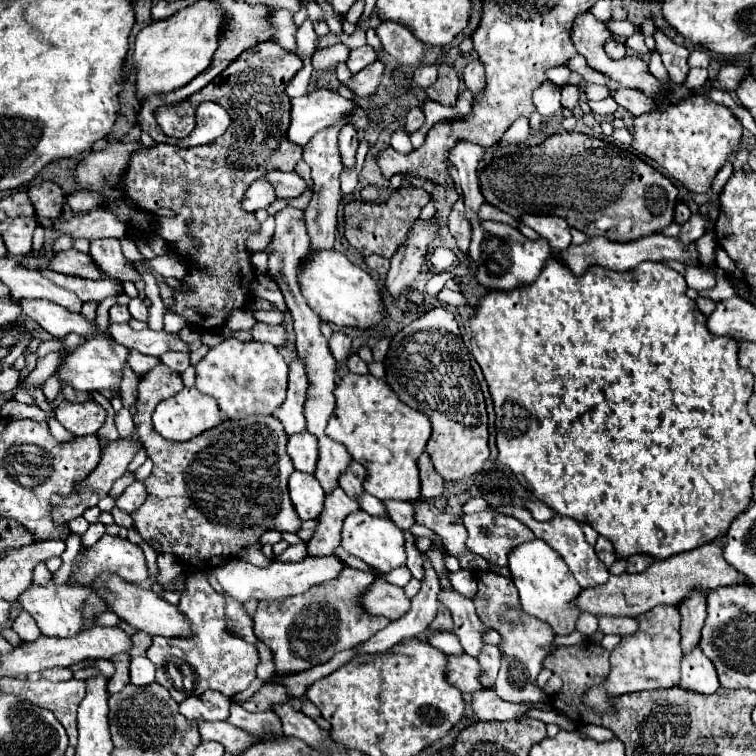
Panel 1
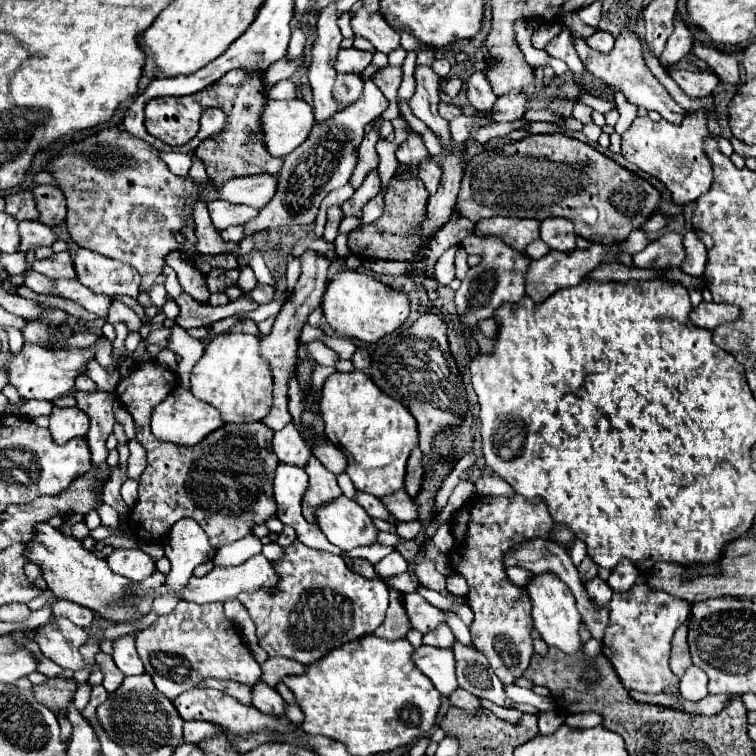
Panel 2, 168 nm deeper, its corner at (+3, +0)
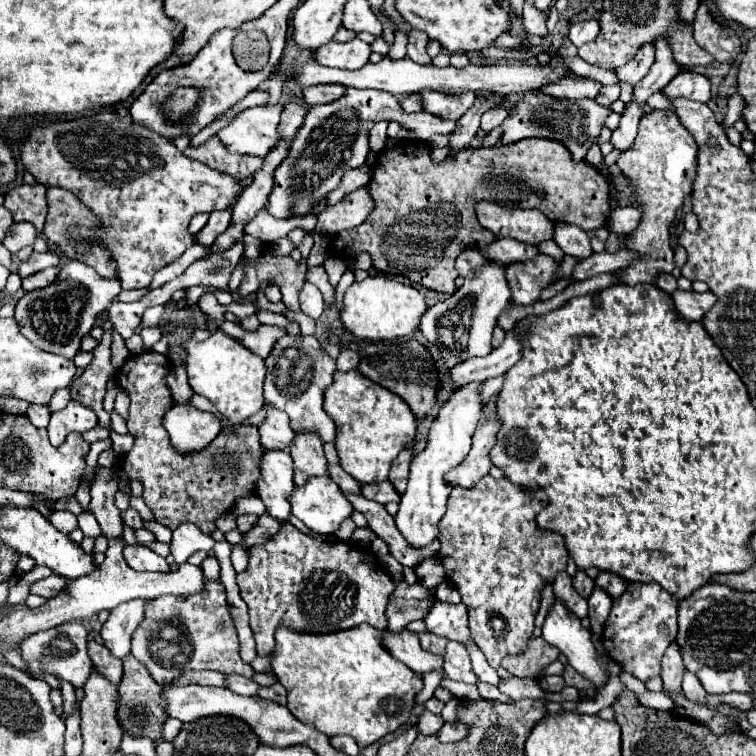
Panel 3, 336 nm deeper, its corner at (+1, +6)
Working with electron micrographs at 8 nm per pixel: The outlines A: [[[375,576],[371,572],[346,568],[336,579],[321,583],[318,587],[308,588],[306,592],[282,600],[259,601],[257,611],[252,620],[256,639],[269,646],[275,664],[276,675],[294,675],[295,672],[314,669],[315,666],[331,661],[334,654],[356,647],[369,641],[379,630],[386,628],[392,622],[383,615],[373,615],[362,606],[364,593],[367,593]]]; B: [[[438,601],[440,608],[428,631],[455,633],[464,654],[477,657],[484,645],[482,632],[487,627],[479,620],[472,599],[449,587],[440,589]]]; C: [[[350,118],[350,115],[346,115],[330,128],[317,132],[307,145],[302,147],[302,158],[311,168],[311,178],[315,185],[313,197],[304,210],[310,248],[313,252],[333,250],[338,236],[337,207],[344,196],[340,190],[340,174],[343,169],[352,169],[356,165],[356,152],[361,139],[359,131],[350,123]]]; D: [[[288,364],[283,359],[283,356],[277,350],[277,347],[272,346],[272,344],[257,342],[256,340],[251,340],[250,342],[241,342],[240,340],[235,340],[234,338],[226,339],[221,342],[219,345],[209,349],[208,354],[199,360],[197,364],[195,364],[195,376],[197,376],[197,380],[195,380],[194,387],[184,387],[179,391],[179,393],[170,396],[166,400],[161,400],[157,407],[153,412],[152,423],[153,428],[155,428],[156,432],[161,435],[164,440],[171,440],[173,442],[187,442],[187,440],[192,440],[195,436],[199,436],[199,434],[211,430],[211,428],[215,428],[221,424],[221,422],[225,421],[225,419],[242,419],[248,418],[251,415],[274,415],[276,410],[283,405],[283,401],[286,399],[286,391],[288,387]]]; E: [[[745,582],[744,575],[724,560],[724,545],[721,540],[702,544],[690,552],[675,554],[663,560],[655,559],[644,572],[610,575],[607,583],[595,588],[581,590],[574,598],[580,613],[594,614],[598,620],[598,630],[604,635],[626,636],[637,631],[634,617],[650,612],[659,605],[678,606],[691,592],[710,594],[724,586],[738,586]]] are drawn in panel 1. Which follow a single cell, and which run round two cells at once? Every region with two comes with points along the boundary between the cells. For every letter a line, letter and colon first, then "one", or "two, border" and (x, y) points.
A: one
B: two, border (440, 604), (450, 613), (453, 632)
C: two, border (349, 123), (337, 135), (338, 153), (344, 168)
D: two, border (193, 387), (210, 395), (226, 418)
E: two, border (596, 615), (621, 615), (633, 618)

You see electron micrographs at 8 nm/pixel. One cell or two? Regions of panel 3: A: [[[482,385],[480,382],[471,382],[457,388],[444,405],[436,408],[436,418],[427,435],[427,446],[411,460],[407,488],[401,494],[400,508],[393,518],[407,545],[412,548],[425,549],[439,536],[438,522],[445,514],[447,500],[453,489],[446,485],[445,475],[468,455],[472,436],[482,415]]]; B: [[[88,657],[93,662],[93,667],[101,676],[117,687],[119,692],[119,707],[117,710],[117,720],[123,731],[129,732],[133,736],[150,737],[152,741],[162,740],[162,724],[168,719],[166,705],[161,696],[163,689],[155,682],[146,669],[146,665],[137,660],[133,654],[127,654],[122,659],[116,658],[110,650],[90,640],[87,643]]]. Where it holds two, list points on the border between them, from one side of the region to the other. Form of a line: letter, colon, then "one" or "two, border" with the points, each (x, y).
A: one
B: two, border (121, 659), (122, 676), (118, 686)

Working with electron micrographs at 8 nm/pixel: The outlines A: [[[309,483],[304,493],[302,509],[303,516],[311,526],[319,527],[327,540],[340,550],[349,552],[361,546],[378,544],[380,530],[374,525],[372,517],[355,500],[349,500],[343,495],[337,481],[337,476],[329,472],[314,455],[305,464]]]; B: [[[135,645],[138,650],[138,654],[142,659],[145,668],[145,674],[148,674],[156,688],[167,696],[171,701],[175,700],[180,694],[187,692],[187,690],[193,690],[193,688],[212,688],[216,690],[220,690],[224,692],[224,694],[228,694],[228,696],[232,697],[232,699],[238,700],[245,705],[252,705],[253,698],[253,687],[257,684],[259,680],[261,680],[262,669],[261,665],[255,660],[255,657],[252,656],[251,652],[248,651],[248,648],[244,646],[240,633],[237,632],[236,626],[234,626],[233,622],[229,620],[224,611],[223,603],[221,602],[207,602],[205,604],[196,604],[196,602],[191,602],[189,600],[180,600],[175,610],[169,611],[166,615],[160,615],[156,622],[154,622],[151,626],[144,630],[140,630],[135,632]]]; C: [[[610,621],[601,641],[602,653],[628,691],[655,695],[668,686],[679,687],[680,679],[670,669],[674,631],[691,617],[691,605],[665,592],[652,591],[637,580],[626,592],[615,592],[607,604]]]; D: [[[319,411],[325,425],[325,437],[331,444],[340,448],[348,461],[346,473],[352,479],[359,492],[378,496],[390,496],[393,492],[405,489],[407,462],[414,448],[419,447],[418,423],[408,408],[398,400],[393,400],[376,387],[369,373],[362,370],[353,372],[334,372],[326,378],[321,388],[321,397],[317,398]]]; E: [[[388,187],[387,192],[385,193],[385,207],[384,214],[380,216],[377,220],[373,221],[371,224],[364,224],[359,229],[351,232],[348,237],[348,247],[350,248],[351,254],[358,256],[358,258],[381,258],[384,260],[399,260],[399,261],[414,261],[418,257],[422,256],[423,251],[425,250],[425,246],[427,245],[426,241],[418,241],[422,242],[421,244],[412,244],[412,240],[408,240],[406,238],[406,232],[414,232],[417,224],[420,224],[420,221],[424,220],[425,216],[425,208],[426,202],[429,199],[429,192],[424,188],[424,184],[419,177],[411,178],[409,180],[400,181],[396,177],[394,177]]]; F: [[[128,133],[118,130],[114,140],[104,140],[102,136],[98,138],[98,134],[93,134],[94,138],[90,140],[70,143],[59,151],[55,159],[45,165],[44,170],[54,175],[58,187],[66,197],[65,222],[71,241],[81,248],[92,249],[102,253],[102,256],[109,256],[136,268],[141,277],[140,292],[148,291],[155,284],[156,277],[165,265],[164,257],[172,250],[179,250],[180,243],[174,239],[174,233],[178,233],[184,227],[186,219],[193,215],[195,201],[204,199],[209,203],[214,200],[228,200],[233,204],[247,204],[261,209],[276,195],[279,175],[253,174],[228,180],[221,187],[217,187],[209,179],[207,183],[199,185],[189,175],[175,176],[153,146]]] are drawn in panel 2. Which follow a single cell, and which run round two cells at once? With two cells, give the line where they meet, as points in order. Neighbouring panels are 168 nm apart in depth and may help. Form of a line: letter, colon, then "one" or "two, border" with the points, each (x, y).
A: two, border (342, 495), (326, 502), (316, 511), (316, 522), (319, 526)
B: two, border (199, 686), (208, 678), (229, 679), (253, 686)
C: one
D: one
E: one
F: one

